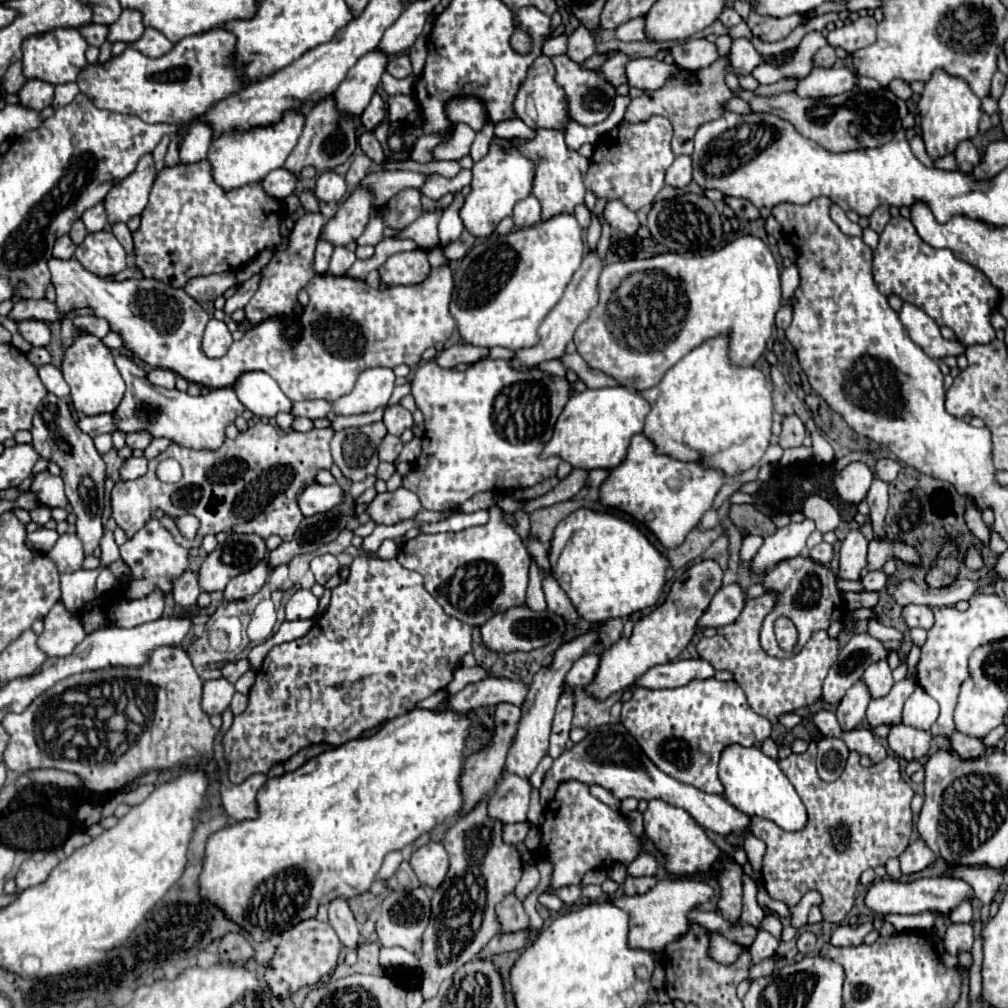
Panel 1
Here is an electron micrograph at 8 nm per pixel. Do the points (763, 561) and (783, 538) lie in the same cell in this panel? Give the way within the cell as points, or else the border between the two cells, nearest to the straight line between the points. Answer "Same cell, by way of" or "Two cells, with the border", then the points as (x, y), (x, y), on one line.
Same cell, by way of (780, 551)

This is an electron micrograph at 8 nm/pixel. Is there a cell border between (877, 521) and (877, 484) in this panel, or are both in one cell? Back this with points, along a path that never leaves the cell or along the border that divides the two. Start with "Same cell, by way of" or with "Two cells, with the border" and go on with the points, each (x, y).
Same cell, by way of (878, 509)

